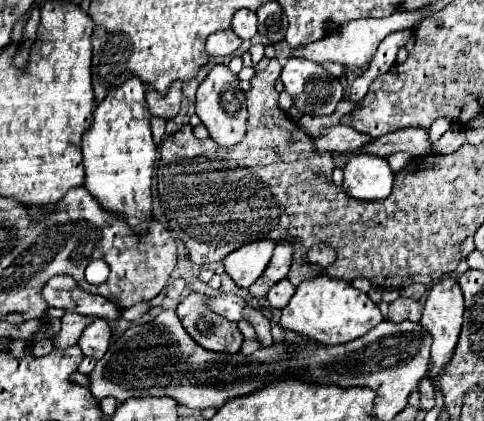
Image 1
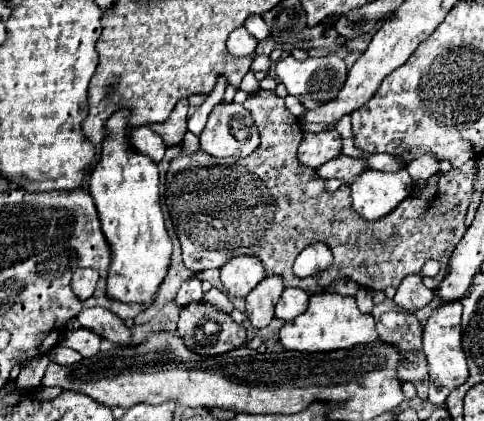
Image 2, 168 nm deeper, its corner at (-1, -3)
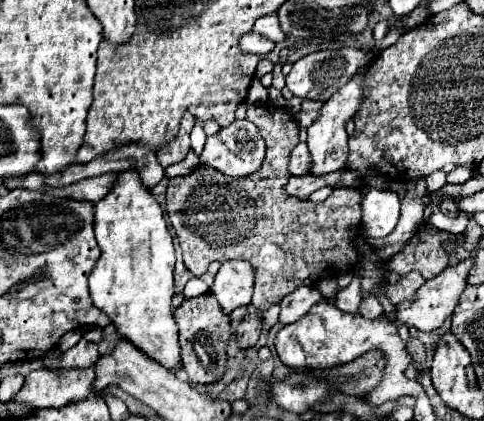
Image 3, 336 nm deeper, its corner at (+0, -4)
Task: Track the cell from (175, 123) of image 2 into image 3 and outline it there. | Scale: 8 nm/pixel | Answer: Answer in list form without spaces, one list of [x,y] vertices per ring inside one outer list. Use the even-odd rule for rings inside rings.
[[[187,113],[187,117],[183,117],[183,121],[181,121],[181,129],[179,129],[175,141],[167,149],[163,149],[163,153],[157,153],[157,159],[163,169],[167,169],[169,165],[175,165],[187,157],[187,153],[191,149],[189,133],[191,133],[193,125],[195,125],[195,117],[191,117],[191,113]]]

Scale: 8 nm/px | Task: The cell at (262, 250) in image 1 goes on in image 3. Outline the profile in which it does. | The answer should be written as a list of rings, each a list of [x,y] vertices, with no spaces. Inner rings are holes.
[[[225,261],[215,275],[211,295],[219,301],[221,311],[229,315],[237,307],[247,307],[251,303],[253,281],[255,273],[251,273],[251,265],[247,265],[247,261]]]

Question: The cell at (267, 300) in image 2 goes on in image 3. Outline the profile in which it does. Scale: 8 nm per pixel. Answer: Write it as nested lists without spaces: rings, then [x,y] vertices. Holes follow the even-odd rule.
[[[247,315],[247,319],[243,319],[235,329],[235,339],[239,349],[255,347],[259,341],[259,335],[261,335],[261,321],[255,315]]]

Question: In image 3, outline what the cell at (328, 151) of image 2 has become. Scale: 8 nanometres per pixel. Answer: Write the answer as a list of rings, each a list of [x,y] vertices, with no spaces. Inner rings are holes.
[[[299,143],[293,149],[291,161],[289,161],[289,173],[291,175],[307,175],[309,173],[309,153],[307,153],[305,143]]]

